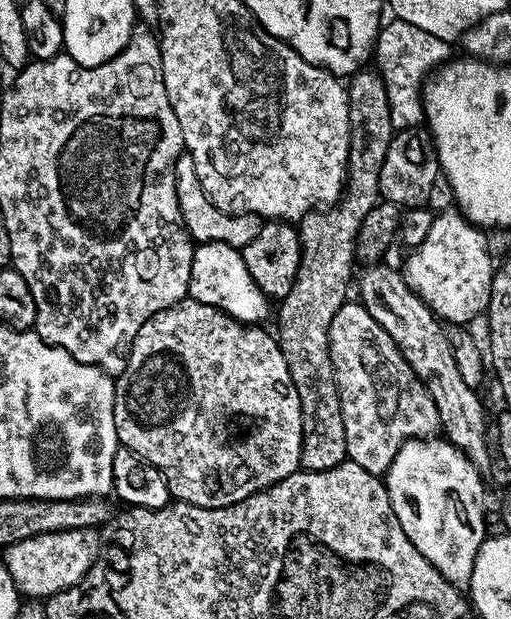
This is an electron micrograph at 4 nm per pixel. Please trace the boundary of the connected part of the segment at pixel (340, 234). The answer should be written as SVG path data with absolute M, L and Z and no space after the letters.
M367 72L354 74L346 86L351 116L351 146L345 192L334 205L320 207L298 221L301 263L289 295L285 295L277 305L277 340L301 399L303 450L299 463L304 470L312 473L332 469L347 460L345 423L329 351L329 327L333 323L333 315L337 315L339 308L348 300L347 288L353 285L351 264L357 261L357 231L365 215L369 215L369 211L373 211L381 200L381 163L385 163L385 151L389 151L391 138L396 134L390 122L385 83L378 72Z

